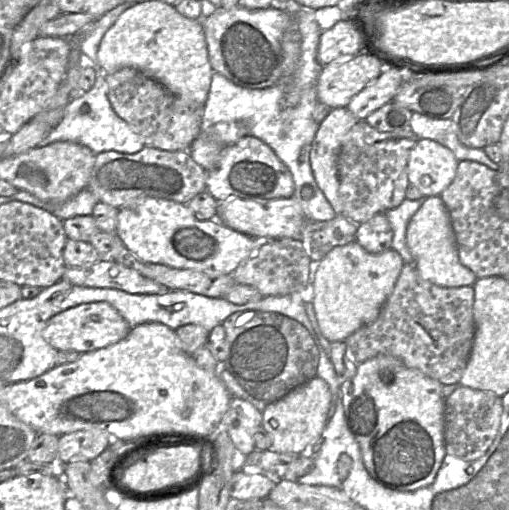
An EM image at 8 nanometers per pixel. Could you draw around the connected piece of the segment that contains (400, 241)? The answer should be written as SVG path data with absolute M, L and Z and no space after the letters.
M426 197L420 200L404 199L396 208L386 211L386 217L393 231L392 247L402 258L404 265L412 265L415 262L406 244L406 230L412 216L417 212Z

